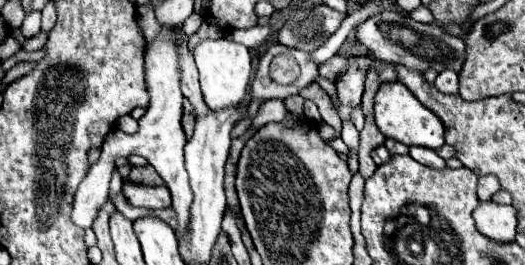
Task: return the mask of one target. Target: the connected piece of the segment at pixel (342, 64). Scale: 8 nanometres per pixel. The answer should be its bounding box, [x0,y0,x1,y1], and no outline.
[320,54,346,82]

